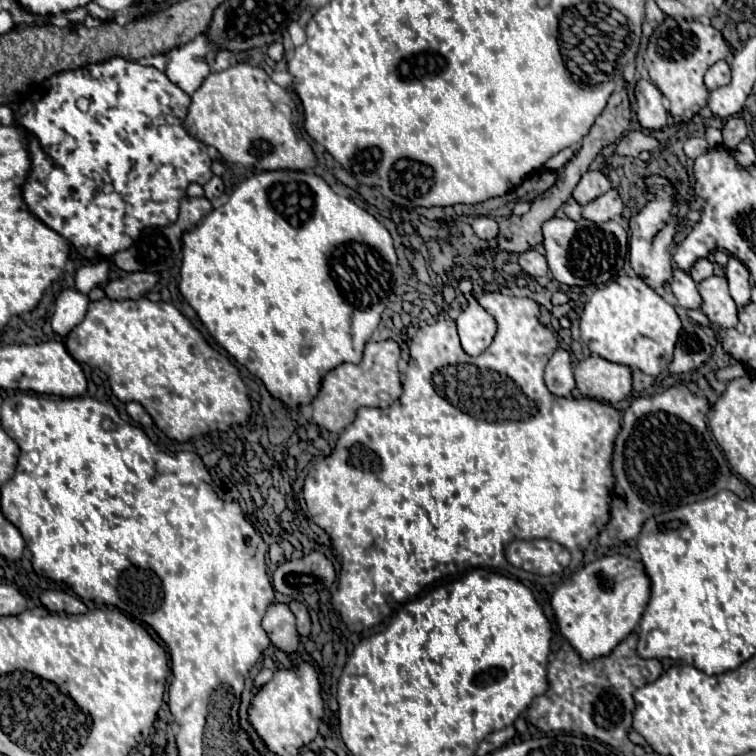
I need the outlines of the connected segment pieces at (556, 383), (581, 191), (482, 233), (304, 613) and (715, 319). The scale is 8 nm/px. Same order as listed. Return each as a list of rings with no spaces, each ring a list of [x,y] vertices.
[[[558,349],[550,357],[550,361],[546,365],[544,383],[552,395],[558,395],[558,397],[570,397],[572,395],[574,377],[572,377],[572,361],[570,361],[568,351]]]
[[[588,171],[588,173],[582,175],[572,197],[580,205],[588,205],[592,199],[598,199],[600,195],[604,195],[608,189],[610,189],[610,181],[608,181],[606,175],[598,173],[598,171]]]
[[[476,217],[476,219],[472,219],[470,225],[472,225],[474,233],[484,241],[498,237],[498,223],[492,217]]]
[[[292,601],[292,603],[290,603],[290,609],[292,609],[294,617],[296,617],[298,633],[300,633],[302,637],[308,637],[308,635],[310,635],[310,615],[308,615],[308,609],[306,609],[302,603],[298,603],[298,601]]]
[[[708,277],[698,283],[698,291],[702,295],[702,313],[710,319],[712,325],[724,329],[734,327],[738,323],[736,303],[728,293],[728,283],[724,277]]]

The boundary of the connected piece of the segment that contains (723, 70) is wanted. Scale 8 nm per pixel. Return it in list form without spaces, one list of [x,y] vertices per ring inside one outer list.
[[[718,61],[714,63],[706,75],[704,75],[704,85],[708,87],[708,91],[712,89],[718,89],[718,87],[724,87],[730,83],[730,67],[726,61]]]

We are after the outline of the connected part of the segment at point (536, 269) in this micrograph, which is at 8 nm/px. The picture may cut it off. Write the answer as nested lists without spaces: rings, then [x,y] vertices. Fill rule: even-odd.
[[[534,249],[530,251],[524,251],[518,255],[518,263],[522,267],[524,273],[528,273],[530,277],[542,277],[546,275],[548,271],[548,265],[546,265],[546,257]]]

